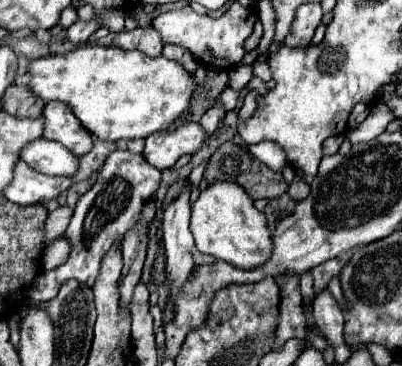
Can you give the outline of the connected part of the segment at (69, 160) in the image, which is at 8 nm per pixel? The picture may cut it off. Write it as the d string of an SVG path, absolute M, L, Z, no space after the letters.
M36 138L20 150L20 160L48 176L72 176L78 170L78 158L62 144Z

